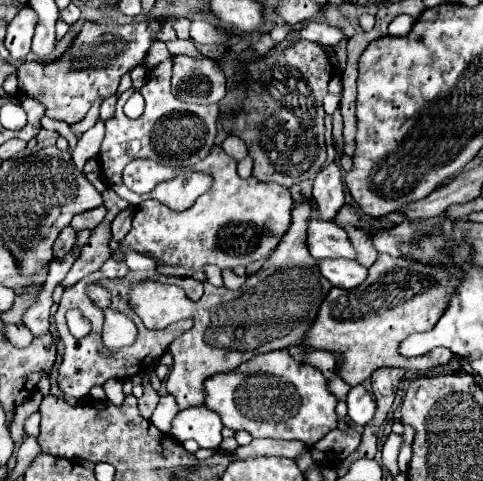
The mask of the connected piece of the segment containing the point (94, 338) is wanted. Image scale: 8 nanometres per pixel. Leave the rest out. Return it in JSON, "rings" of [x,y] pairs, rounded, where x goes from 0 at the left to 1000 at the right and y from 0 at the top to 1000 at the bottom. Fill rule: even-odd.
{"rings":[[[199,563],[199,568],[190,568],[190,572],[174,576],[174,580],[166,580],[157,593],[133,601],[133,613],[128,613],[128,626],[124,626],[124,638],[120,638],[116,655],[112,655],[112,663],[116,663],[116,676],[120,676],[124,705],[133,709],[133,746],[128,746],[128,759],[124,759],[124,771],[120,771],[120,800],[124,800],[124,809],[133,813],[137,825],[170,830],[170,825],[178,825],[178,821],[186,817],[186,809],[190,809],[195,800],[215,800],[224,788],[261,788],[261,784],[273,784],[277,775],[290,775],[290,771],[302,763],[302,755],[306,755],[306,763],[315,763],[315,759],[319,759],[319,755],[344,734],[348,717],[352,717],[369,696],[377,696],[381,688],[398,684],[398,672],[402,672],[398,663],[364,667],[360,676],[348,676],[348,680],[335,684],[335,688],[311,688],[311,684],[298,680],[298,672],[290,667],[290,659],[277,655],[277,647],[269,642],[269,634],[265,634],[265,626],[261,626],[261,609],[265,609],[269,593],[282,593],[282,588],[290,588],[290,584],[302,584],[302,580],[319,580],[319,584],[335,584],[335,588],[377,593],[381,605],[385,605],[385,613],[393,617],[398,626],[410,626],[410,622],[418,617],[418,588],[414,588],[414,584],[393,580],[393,576],[340,576],[340,572],[327,568],[327,563],[319,563],[319,568],[302,568],[302,563],[269,563],[261,576],[253,576],[253,580],[236,580],[236,584],[219,580],[207,563]],[[182,588],[219,593],[219,601],[228,601],[228,609],[232,609],[232,642],[240,642],[240,647],[265,655],[265,659],[286,676],[286,705],[277,709],[273,721],[244,726],[244,730],[228,730],[228,726],[215,721],[215,713],[211,713],[211,672],[215,672],[215,651],[211,651],[211,642],[195,638],[195,630],[178,617],[174,601],[178,601]],[[149,638],[161,638],[161,642],[174,651],[174,659],[182,659],[182,663],[190,667],[190,688],[186,688],[174,705],[157,705],[157,701],[149,701],[149,692],[145,692],[141,680],[137,680],[137,663],[133,663],[133,655],[137,655],[137,647],[149,642]]]}

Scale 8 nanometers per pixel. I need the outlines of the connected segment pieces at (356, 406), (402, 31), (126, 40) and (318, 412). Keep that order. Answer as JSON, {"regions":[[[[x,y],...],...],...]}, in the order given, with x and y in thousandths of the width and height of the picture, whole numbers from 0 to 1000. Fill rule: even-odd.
{"regions":[[[[754,800],[729,805],[716,830],[720,842],[720,867],[737,879],[737,884],[758,884],[770,867],[774,867],[774,830],[770,821],[754,809]]],[[[824,31],[807,52],[803,52],[803,69],[816,77],[832,77],[841,73],[857,52],[857,40],[849,31]]],[[[174,44],[170,64],[153,81],[141,110],[116,131],[46,131],[37,143],[41,189],[70,198],[95,222],[95,239],[108,247],[153,260],[170,252],[203,202],[228,202],[240,193],[248,160],[290,135],[298,110],[315,94],[315,73],[335,56],[335,44],[282,44],[269,52],[211,52]]],[[[592,726],[530,738],[472,780],[443,780],[422,805],[427,846],[455,863],[460,884],[513,896],[526,913],[613,913],[646,929],[700,884],[692,854],[700,834],[679,813],[671,780],[638,755],[617,755]]]]}

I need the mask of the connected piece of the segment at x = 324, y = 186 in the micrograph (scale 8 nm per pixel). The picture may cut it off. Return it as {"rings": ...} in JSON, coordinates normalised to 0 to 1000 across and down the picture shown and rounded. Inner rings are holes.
{"rings":[[[692,339],[683,347],[671,347],[658,368],[650,372],[646,414],[658,426],[663,455],[687,459],[700,443],[700,435],[712,426],[712,380],[708,380],[708,356]]]}

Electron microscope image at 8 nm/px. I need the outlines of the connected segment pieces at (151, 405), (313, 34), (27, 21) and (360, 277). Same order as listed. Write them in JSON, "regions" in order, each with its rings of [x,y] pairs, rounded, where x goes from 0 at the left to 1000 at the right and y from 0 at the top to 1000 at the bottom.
{"regions":[[[[298,771],[298,821],[286,830],[286,850],[290,850],[290,863],[298,863],[298,871],[311,871],[315,854],[323,850],[327,830],[331,830],[327,817],[306,796],[306,775]]],[[[642,44],[634,60],[621,64],[621,77],[634,77],[638,85],[654,85],[663,94],[700,94],[708,81],[716,81],[712,64],[700,56],[687,56],[679,48],[654,48]]],[[[50,15],[17,52],[17,69],[12,69],[12,102],[21,106],[21,119],[29,127],[54,123],[54,114],[62,110],[62,89],[70,77],[70,60],[79,52],[79,31],[70,27],[66,15]]],[[[671,538],[671,547],[663,547],[663,563],[704,601],[733,601],[762,576],[762,559],[725,538]]]]}

